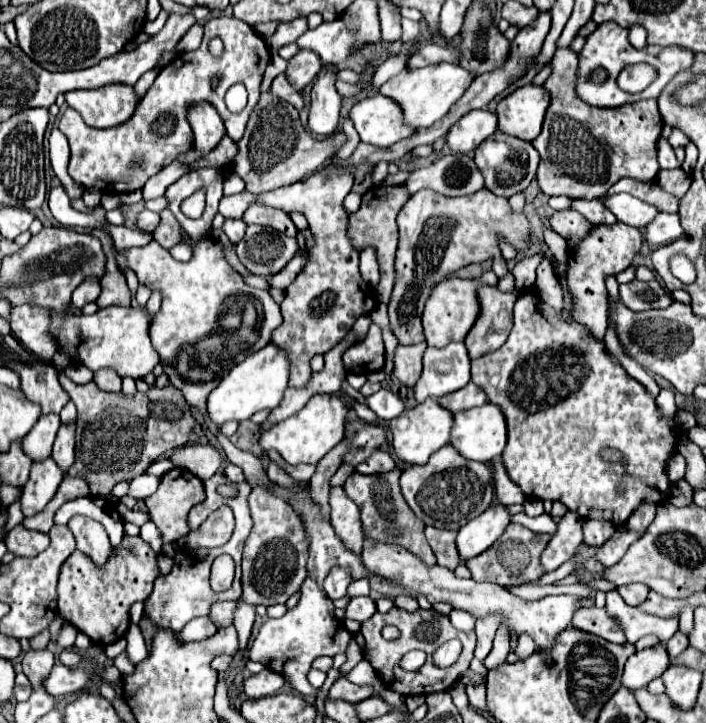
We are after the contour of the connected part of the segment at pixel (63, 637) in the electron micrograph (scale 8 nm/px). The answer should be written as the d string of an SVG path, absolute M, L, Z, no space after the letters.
M65 622L65 624L63 624L63 628L59 630L57 638L55 638L55 644L57 644L59 648L69 648L69 646L73 646L75 636L77 636L77 628L75 628L73 624Z

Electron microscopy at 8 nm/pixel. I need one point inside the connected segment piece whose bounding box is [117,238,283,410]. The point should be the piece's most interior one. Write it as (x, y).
(193, 292)

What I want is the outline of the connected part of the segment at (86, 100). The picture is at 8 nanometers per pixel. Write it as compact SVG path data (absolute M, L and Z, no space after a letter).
M107 84L93 90L67 92L65 102L81 114L87 126L105 130L125 124L135 114L139 96L133 86Z

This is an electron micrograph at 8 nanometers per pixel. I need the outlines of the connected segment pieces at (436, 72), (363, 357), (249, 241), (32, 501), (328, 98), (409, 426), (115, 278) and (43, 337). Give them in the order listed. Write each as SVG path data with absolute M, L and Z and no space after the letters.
M441 62L441 64L433 64L433 66L425 66L425 68L403 68L397 76L393 76L391 80L387 80L379 92L383 96L393 98L395 102L399 102L399 106L403 108L405 114L405 122L413 128L421 128L421 126L431 126L433 122L437 122L439 118L443 118L447 114L447 110L451 108L451 104L455 104L463 92L473 84L475 74L457 66L457 64L449 64L449 62Z
M371 322L369 334L365 336L365 340L345 350L343 364L349 372L355 372L355 374L371 374L371 372L383 370L385 346L383 346L383 332L379 324Z
M259 224L247 226L243 240L235 248L241 264L257 276L277 274L299 252L295 238Z
M53 458L35 462L31 468L31 478L23 486L23 494L21 494L23 514L35 516L37 512L41 512L53 500L63 478L65 472L61 472L61 468Z
M325 66L317 76L311 90L311 108L309 108L309 130L317 136L329 136L337 132L341 96L335 88L337 68Z
M427 398L425 402L417 404L411 410L405 410L405 414L393 418L393 420L381 420L367 406L354 401L352 407L355 409L357 416L371 424L377 424L391 430L393 434L393 448L397 456L407 462L407 464L425 464L433 452L443 448L449 438L451 438L451 428L453 428L453 414L443 408L435 398Z
M91 230L95 238L101 240L105 256L107 256L107 272L105 278L101 278L101 293L97 298L97 304L103 308L103 304L121 304L129 306L131 302L131 292L127 288L125 276L118 271L115 252L113 252L113 240L105 230Z
M21 304L11 308L11 332L23 346L51 362L57 352L57 342L49 332L51 328L51 308L41 308L33 304Z

